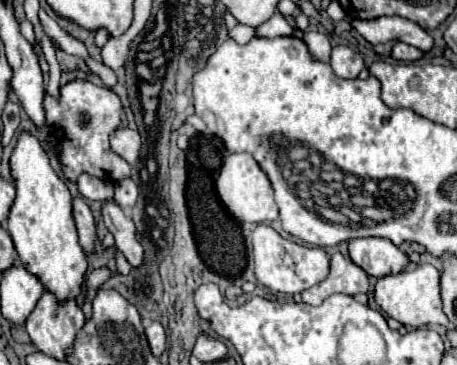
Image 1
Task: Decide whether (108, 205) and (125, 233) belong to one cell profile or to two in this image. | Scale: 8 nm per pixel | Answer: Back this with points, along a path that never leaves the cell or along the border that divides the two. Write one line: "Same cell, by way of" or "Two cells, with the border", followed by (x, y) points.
Same cell, by way of (121, 220)

